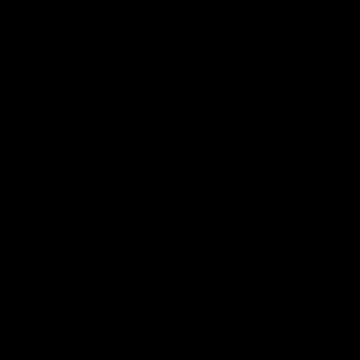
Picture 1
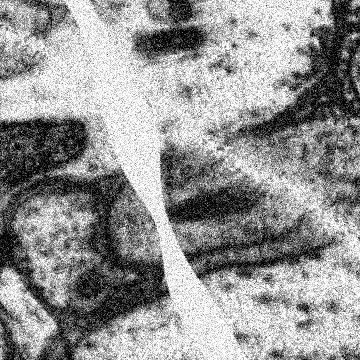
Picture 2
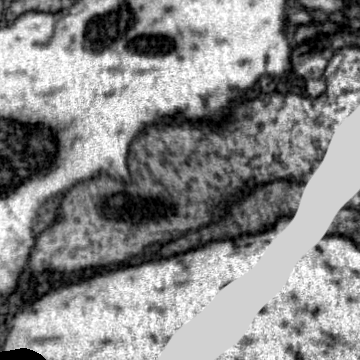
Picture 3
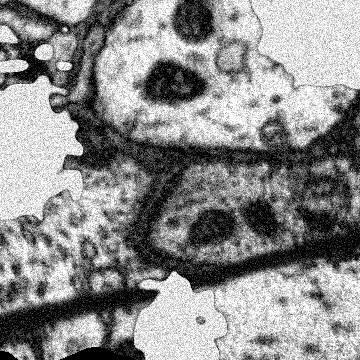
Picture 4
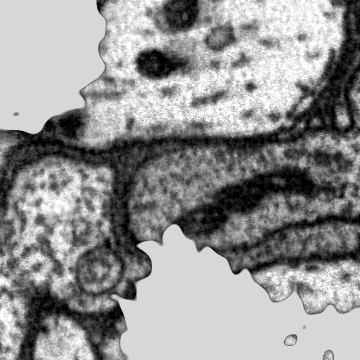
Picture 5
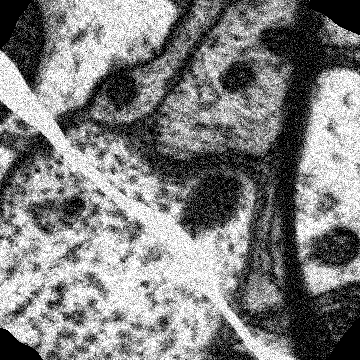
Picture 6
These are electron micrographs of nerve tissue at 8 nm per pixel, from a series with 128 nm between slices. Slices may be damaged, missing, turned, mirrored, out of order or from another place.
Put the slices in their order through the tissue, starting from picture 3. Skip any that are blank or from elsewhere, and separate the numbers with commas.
3, 2, 5, 4, 6

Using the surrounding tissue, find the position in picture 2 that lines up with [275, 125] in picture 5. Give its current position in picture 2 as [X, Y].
[286, 112]

